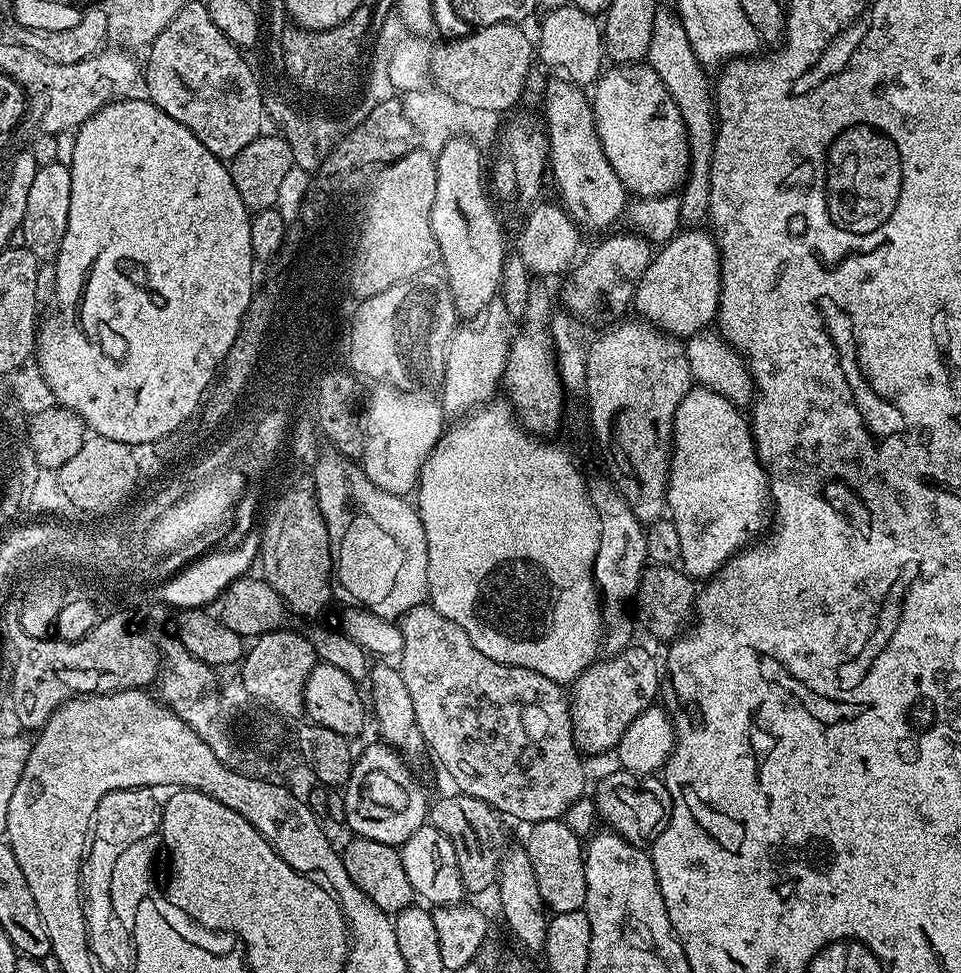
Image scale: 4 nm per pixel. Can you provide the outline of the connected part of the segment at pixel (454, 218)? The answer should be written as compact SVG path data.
M456 134L448 138L436 156L436 189L434 190L434 206L432 207L432 229L434 230L434 238L439 244L439 259L444 260L444 269L442 275L448 282L448 288L452 291L454 298L454 306L456 307L457 317L467 318L478 314L478 310L482 310L491 300L497 299L500 291L500 279L504 273L504 257L506 249L504 249L504 232L500 229L500 224L496 221L496 216L492 213L492 208L488 205L488 196L484 193L484 164L480 161L480 152L476 149L476 144L472 140L467 140L467 135Z

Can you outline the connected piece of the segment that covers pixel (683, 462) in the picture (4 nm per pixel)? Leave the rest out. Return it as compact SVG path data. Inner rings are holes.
M693 386L674 414L666 508L672 525L678 530L678 542L682 542L680 564L693 578L715 577L737 552L749 547L761 535L764 523L770 520L768 473L756 455L756 441L752 439L749 421L745 413L743 416L740 412L743 411L737 405L713 388Z

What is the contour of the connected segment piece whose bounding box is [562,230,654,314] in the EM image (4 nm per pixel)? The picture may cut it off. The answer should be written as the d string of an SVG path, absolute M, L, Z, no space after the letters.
M632 230L627 231L621 236L608 235L608 244L604 244L604 247L596 244L592 248L595 253L592 259L580 268L576 276L565 281L562 293L568 297L569 302L586 304L587 309L592 312L599 309L599 304L608 303L608 312L614 314L624 307L629 293L635 294L636 286L652 260L654 248L643 236Z

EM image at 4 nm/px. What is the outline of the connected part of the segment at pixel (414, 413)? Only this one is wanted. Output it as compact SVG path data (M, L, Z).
M376 386L364 404L364 413L359 413L358 423L364 435L364 455L362 467L366 478L382 490L395 496L407 497L420 481L420 471L424 460L431 454L437 440L444 434L446 409L439 399L436 400L428 390L405 390L391 386Z

